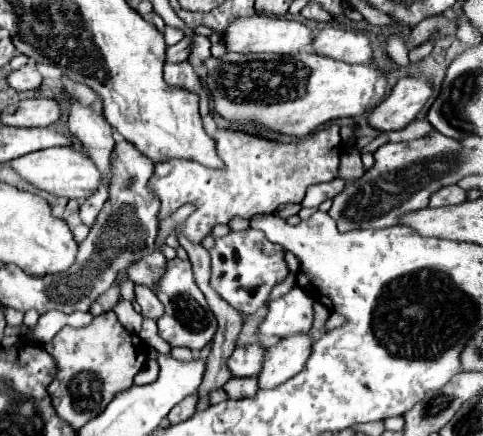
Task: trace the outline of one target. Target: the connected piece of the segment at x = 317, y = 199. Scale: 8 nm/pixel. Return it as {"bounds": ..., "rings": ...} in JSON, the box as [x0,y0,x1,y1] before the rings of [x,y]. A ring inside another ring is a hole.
{"bounds":[302,178,346,206],"rings":[[[336,178],[328,184],[310,186],[306,192],[306,198],[302,200],[302,206],[320,206],[324,200],[332,200],[336,194],[340,194],[340,190],[344,186],[346,186],[346,182],[342,178]]]}

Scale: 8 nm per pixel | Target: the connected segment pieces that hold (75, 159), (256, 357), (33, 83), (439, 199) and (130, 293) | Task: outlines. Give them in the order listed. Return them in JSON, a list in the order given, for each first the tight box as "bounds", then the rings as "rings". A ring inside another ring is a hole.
[{"bounds":[8,146,100,198],"rings":[[[70,146],[30,152],[30,154],[24,154],[20,158],[10,160],[8,166],[20,178],[30,182],[38,190],[44,190],[44,192],[54,194],[54,196],[64,196],[64,198],[88,198],[98,188],[98,182],[100,182],[98,168],[86,158],[86,154],[72,150]]]},{"bounds":[226,344,264,376],"rings":[[[248,344],[248,346],[238,346],[234,354],[226,360],[226,366],[230,368],[232,376],[258,376],[262,370],[264,362],[264,348],[258,344]]]},{"bounds":[6,64,42,92],"rings":[[[30,64],[22,66],[20,70],[14,70],[6,76],[6,82],[10,88],[18,90],[18,92],[24,92],[24,90],[36,90],[42,82],[42,76],[38,74],[38,70]]]},{"bounds":[430,186,466,208],"rings":[[[446,186],[432,194],[430,206],[438,208],[438,206],[448,206],[448,204],[460,204],[464,200],[466,200],[466,190],[462,190],[460,186]]]},{"bounds":[117,274,135,302],"rings":[[[120,274],[117,277],[117,285],[120,288],[121,296],[123,299],[128,300],[130,302],[134,302],[135,300],[135,291],[134,291],[134,283],[126,277],[125,274]]]}]

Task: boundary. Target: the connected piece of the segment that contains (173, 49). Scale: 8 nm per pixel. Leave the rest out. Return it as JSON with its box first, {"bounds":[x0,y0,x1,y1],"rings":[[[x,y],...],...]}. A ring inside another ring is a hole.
{"bounds":[166,38,190,62],"rings":[[[182,38],[178,44],[168,46],[166,48],[166,62],[184,62],[188,58],[188,46],[190,46],[190,38]]]}

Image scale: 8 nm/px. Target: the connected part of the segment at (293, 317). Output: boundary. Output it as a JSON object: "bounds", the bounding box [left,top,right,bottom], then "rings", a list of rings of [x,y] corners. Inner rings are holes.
{"bounds":[260,286,314,336],"rings":[[[296,286],[286,296],[268,304],[268,314],[260,324],[260,336],[308,334],[314,322],[314,300]]]}

